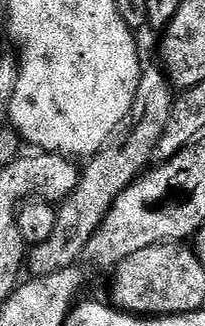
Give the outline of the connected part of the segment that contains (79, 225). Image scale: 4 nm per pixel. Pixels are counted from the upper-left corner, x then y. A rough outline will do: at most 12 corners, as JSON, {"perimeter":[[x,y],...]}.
{"perimeter":[[146,66],[115,133],[82,166],[34,276],[74,266],[111,205],[154,162],[174,88]]}

